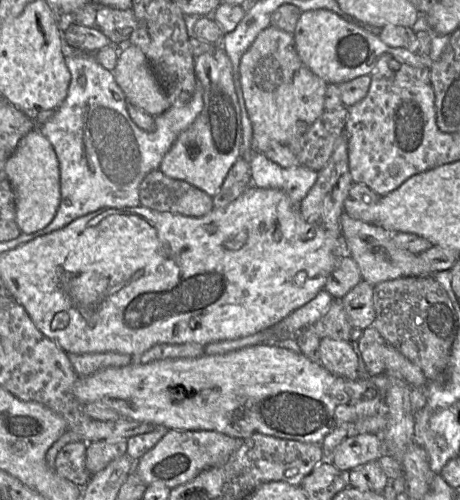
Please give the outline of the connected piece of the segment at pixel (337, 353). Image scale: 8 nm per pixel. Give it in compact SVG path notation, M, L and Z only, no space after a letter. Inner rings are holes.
M323 338L319 345L321 365L334 375L359 378L358 356L350 341Z

